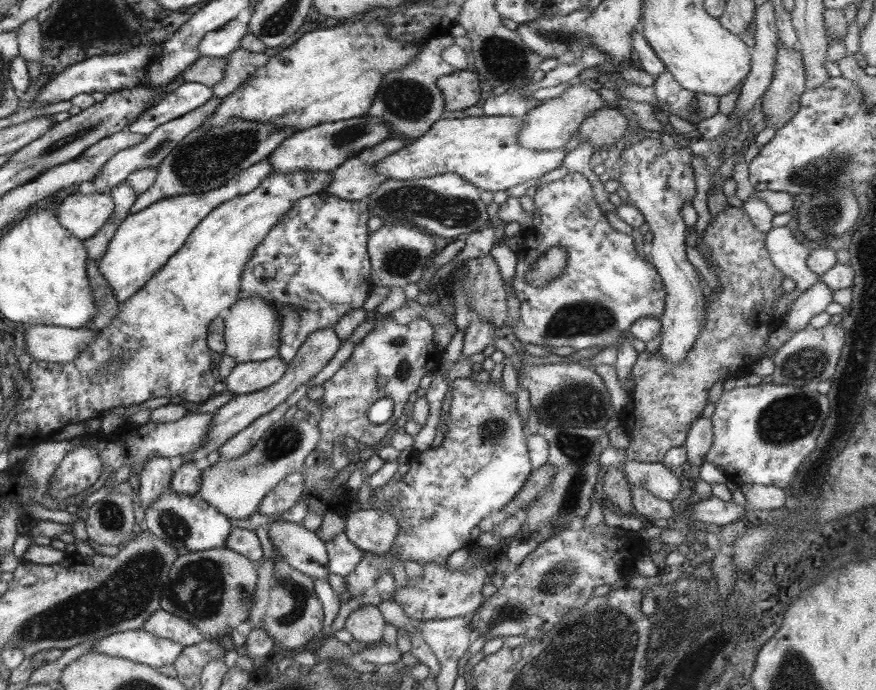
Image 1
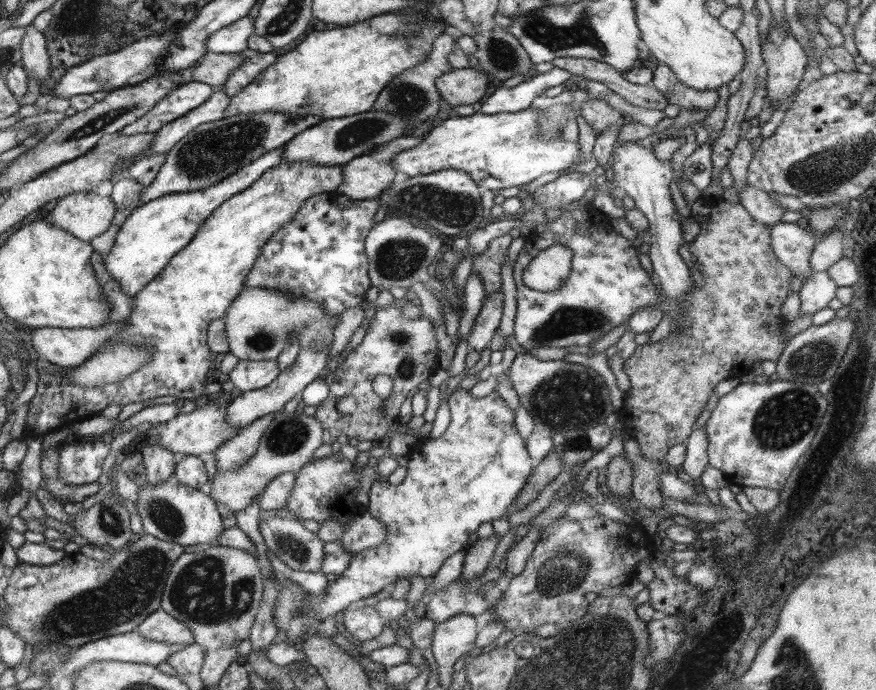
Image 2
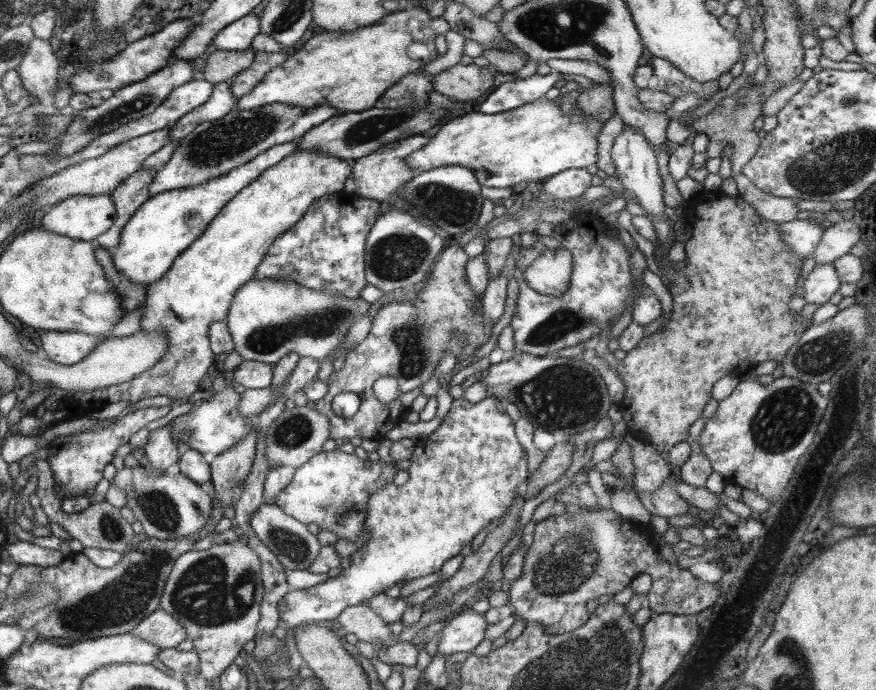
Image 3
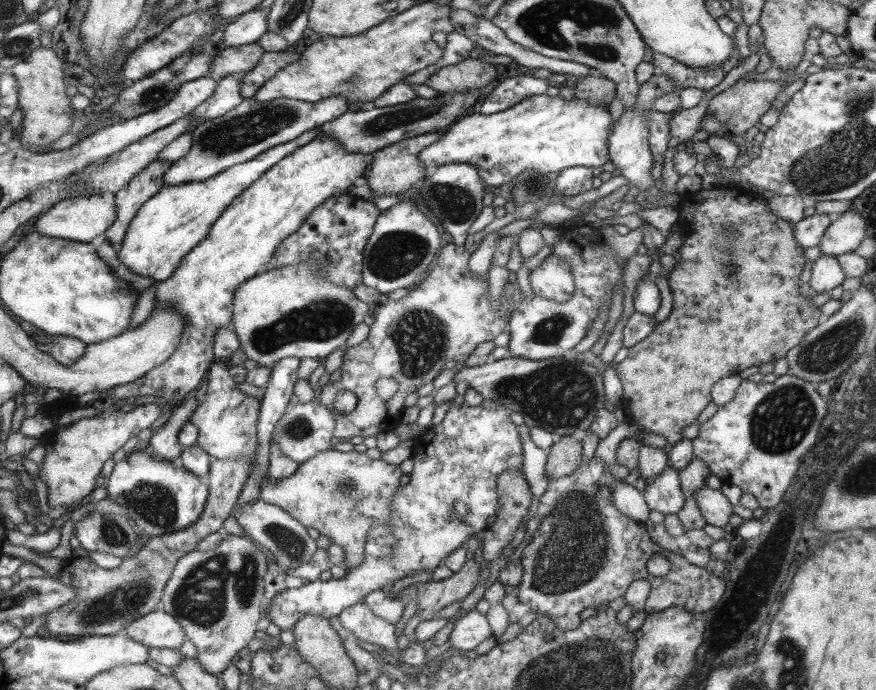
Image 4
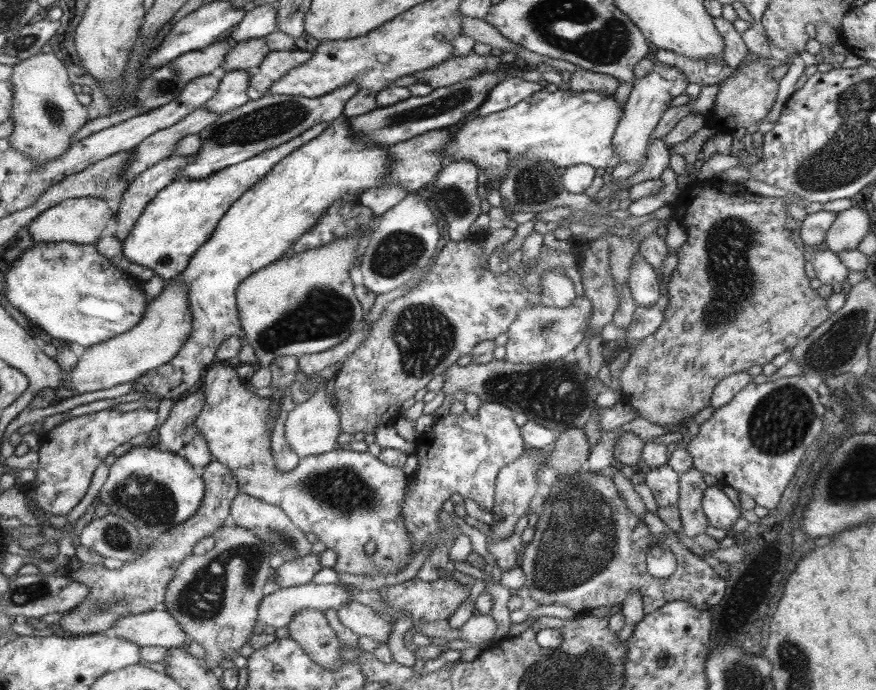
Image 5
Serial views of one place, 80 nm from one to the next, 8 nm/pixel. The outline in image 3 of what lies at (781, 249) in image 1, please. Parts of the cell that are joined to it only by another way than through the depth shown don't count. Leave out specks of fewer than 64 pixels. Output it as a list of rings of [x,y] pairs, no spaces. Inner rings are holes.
[[[819,215],[807,220],[780,223],[779,228],[782,242],[788,246],[790,252],[798,254],[802,260],[814,253],[825,231]]]

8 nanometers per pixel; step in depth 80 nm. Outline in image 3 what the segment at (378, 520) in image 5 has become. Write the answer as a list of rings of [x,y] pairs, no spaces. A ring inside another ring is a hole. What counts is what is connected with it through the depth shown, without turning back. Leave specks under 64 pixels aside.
[[[218,372],[212,383],[212,390],[214,394],[208,401],[196,403],[187,414],[176,417],[167,426],[171,428],[172,438],[177,445],[180,442],[178,438],[180,434],[190,430],[190,449],[218,456],[220,453],[226,453],[253,431],[255,418],[245,417],[239,413],[242,394],[234,391],[234,387],[226,381],[225,373]],[[342,448],[320,451],[296,471],[294,480],[276,498],[276,504],[302,524],[315,524],[321,530],[336,533],[338,541],[354,542],[364,531],[371,496],[392,483],[398,466],[382,461],[362,460],[354,452]]]

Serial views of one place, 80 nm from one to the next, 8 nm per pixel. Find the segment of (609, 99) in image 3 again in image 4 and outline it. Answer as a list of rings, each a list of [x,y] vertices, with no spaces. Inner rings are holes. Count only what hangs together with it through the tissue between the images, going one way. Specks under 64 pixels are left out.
[[[584,75],[571,79],[571,85],[576,97],[581,99],[594,99],[601,105],[610,105],[617,96],[616,83],[604,75]]]

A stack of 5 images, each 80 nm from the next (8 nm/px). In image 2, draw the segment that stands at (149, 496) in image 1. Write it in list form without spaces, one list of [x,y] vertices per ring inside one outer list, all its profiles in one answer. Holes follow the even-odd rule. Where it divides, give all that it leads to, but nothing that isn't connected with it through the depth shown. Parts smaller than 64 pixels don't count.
[[[148,443],[141,448],[145,466],[146,482],[157,485],[171,477],[175,472],[174,453],[158,443]]]

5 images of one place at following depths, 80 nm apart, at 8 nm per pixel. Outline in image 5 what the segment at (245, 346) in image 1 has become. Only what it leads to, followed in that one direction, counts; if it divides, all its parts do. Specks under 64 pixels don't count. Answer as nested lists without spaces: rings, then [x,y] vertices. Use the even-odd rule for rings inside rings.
[[[362,236],[342,238],[332,242],[330,246],[322,246],[318,250],[306,250],[296,254],[294,258],[284,258],[268,265],[259,273],[251,274],[239,285],[235,293],[238,299],[239,319],[242,320],[244,330],[244,344],[250,344],[258,357],[257,367],[269,367],[278,357],[303,354],[322,353],[347,341],[356,331],[363,328],[364,318],[368,312],[362,308],[355,286],[350,277],[351,270],[356,266],[356,259],[360,258],[360,250],[367,242]]]

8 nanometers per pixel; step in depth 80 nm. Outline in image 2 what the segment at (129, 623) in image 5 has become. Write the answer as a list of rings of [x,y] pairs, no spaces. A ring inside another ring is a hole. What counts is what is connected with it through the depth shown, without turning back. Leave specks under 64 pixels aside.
[[[156,609],[156,612],[142,622],[136,631],[144,638],[164,644],[189,645],[195,642],[190,627],[162,609]]]

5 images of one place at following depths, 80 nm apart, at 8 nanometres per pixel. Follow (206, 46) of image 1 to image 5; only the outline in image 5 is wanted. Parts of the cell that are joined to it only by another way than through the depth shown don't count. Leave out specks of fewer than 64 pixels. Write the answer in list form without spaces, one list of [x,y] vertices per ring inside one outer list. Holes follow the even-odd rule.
[[[274,3],[251,6],[232,32],[230,40],[236,43],[251,38],[262,38],[272,34],[277,28],[277,8]]]

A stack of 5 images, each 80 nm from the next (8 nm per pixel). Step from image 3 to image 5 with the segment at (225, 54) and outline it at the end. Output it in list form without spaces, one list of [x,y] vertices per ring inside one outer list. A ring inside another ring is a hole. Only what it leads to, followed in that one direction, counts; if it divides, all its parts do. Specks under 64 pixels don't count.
[[[266,37],[251,38],[234,43],[233,49],[229,52],[223,67],[225,72],[233,70],[246,71],[256,74],[258,66],[266,55],[271,51],[266,44]]]

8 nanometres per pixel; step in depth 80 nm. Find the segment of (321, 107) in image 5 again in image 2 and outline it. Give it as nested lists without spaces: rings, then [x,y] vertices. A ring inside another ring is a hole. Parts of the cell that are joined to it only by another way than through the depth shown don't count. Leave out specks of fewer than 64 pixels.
[[[262,111],[261,113],[235,114],[200,124],[169,150],[165,163],[158,171],[154,182],[150,183],[142,193],[138,206],[144,206],[168,194],[206,190],[229,178],[231,174],[259,159],[263,154],[286,145],[297,134],[318,125],[321,120],[320,117],[293,119],[282,111]]]

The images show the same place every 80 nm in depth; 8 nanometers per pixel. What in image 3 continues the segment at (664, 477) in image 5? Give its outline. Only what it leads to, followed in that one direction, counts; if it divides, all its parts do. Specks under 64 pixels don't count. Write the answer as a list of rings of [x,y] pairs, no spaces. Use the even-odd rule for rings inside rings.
[[[673,473],[654,492],[640,493],[640,502],[652,515],[665,516],[666,518],[683,515],[690,510],[690,504],[684,500],[675,489],[678,475]]]

